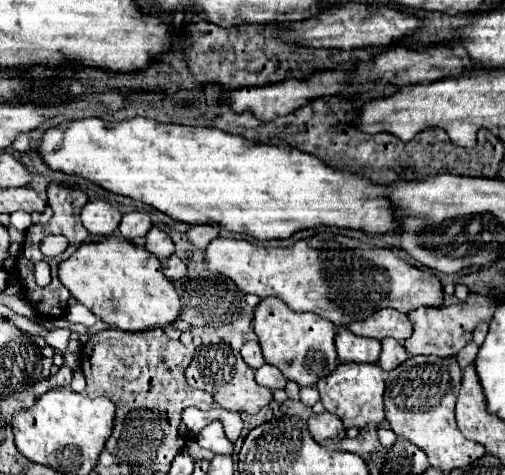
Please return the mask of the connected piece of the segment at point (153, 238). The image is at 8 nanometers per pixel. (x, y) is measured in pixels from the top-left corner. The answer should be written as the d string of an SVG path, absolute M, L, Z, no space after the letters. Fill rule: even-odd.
M156 226L146 234L146 246L144 246L148 252L152 252L156 258L164 260L168 258L172 252L174 252L174 244L170 240L170 236L162 230L158 230Z

